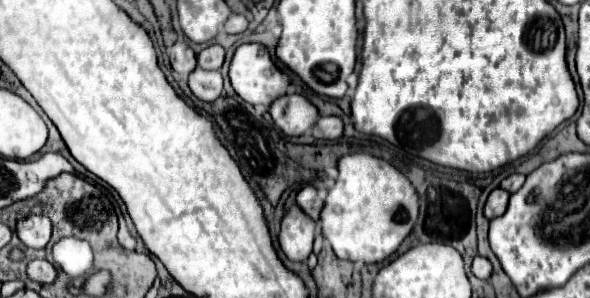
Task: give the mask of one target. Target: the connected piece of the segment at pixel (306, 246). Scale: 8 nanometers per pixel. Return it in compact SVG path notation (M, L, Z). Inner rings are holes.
M294 204L292 208L286 210L282 218L278 242L290 260L296 260L296 262L306 260L308 254L312 252L314 220L304 216L304 212L300 212L300 208Z

